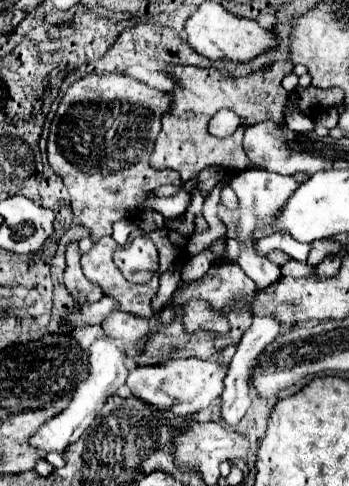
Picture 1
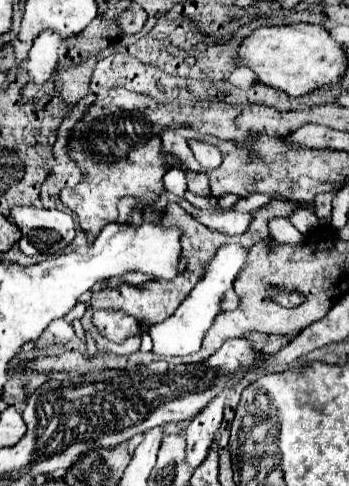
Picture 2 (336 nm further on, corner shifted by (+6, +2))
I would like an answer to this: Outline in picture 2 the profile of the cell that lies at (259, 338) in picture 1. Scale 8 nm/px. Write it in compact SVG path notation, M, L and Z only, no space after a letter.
M238 244L220 246L218 252L214 254L214 258L206 264L204 276L194 286L194 290L184 298L184 302L176 308L176 312L170 318L166 318L164 322L154 324L150 328L150 338L154 342L152 352L158 356L182 356L182 352L200 350L206 330L212 326L218 312L222 312L224 294L232 288L234 280L246 266L246 260L248 260L248 250L244 246L238 246Z

